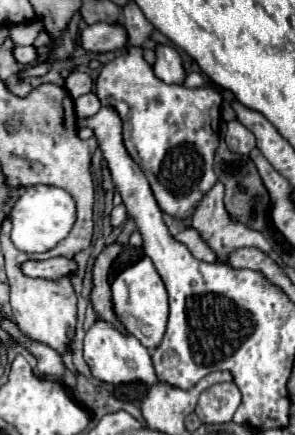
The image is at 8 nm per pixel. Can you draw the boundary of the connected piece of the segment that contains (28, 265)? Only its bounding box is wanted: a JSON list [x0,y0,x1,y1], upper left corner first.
[22,257,76,279]

